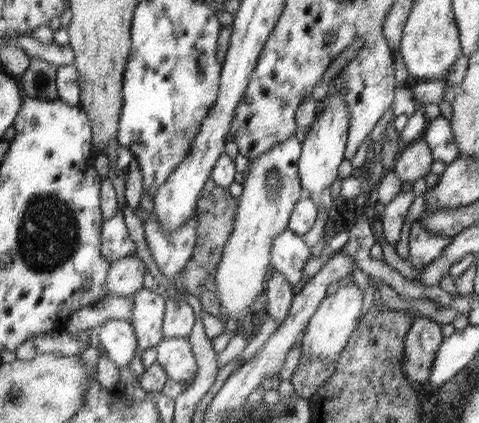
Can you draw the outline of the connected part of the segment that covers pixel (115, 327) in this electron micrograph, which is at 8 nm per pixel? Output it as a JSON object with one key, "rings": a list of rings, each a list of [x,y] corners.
{"rings":[[[109,319],[96,330],[99,343],[118,369],[128,367],[138,350],[134,327],[125,319]]]}

